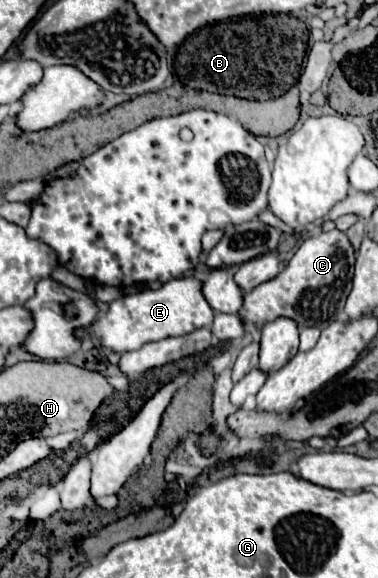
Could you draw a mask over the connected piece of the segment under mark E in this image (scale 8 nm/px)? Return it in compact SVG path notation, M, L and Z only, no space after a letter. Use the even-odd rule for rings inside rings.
M174 278L166 282L160 290L142 290L110 302L110 308L104 316L96 318L86 328L74 330L74 334L80 340L90 338L100 348L124 354L138 350L146 342L156 342L170 336L184 336L192 330L210 326L212 318L214 312L202 296L202 282L196 278Z

